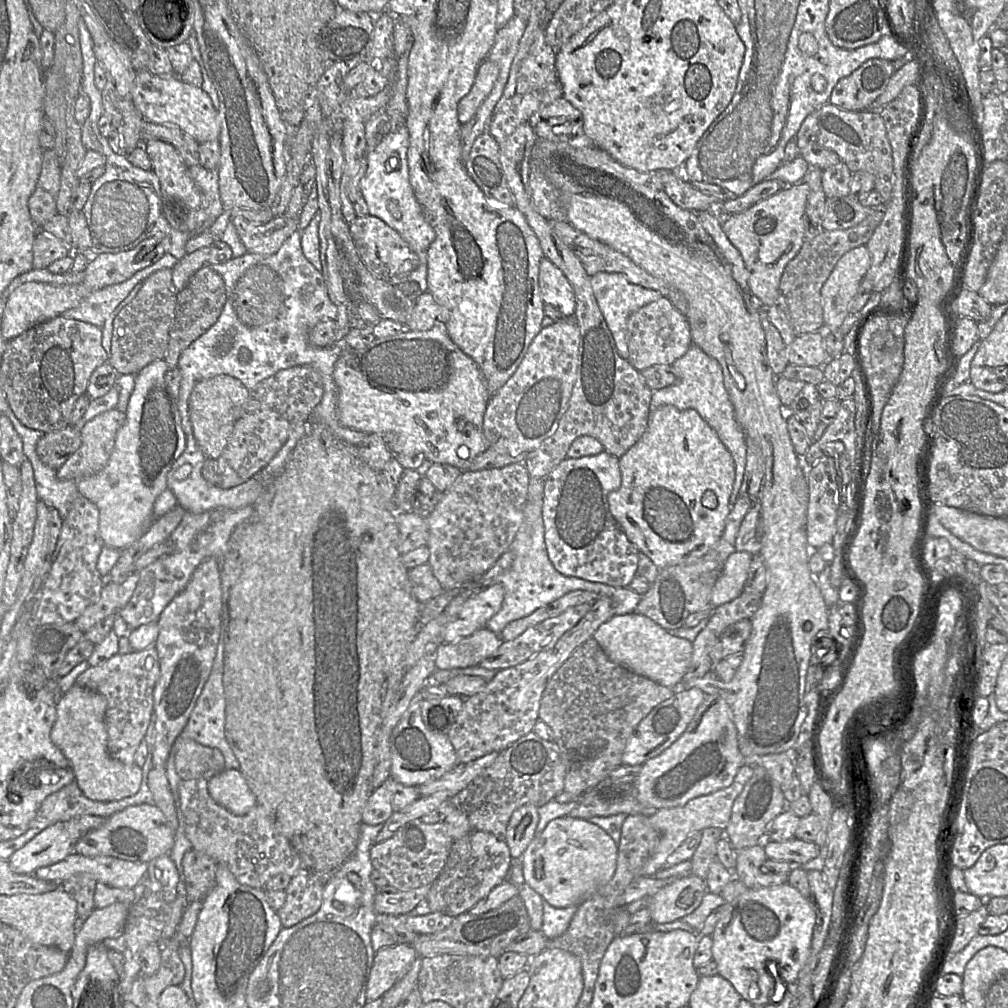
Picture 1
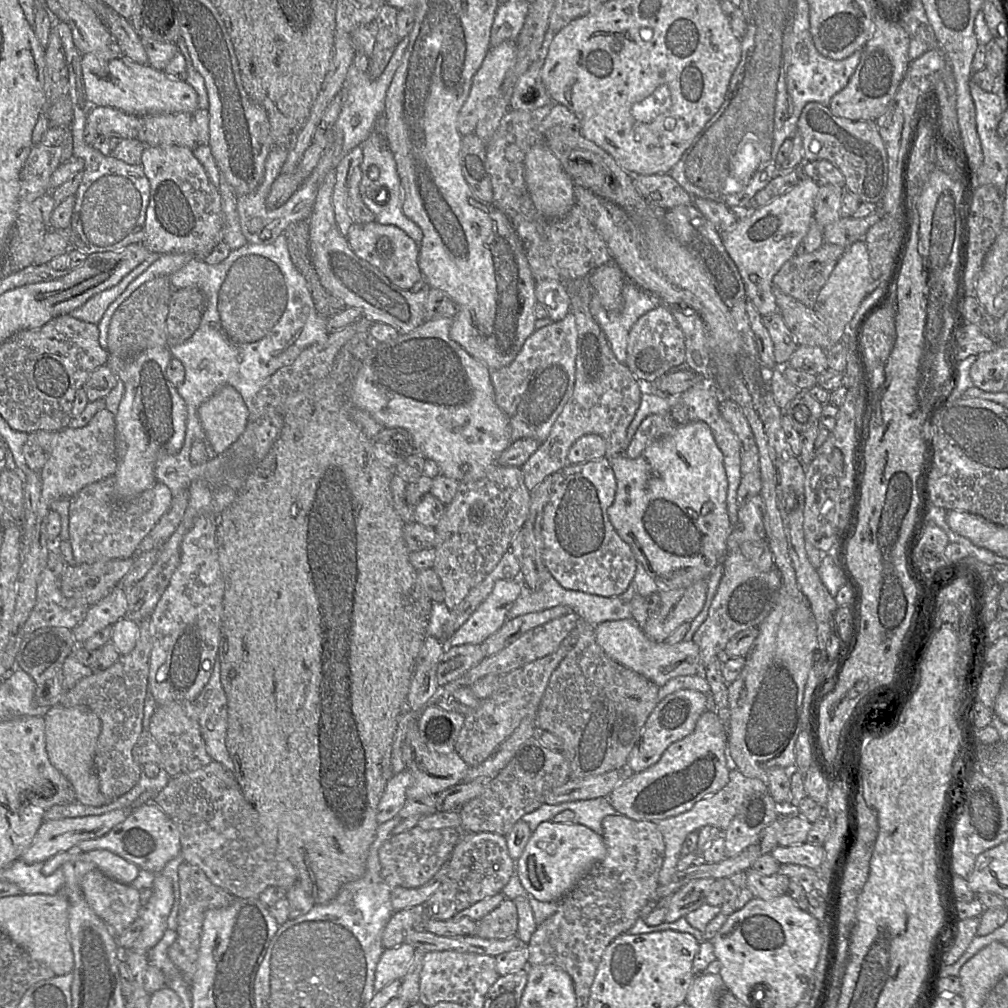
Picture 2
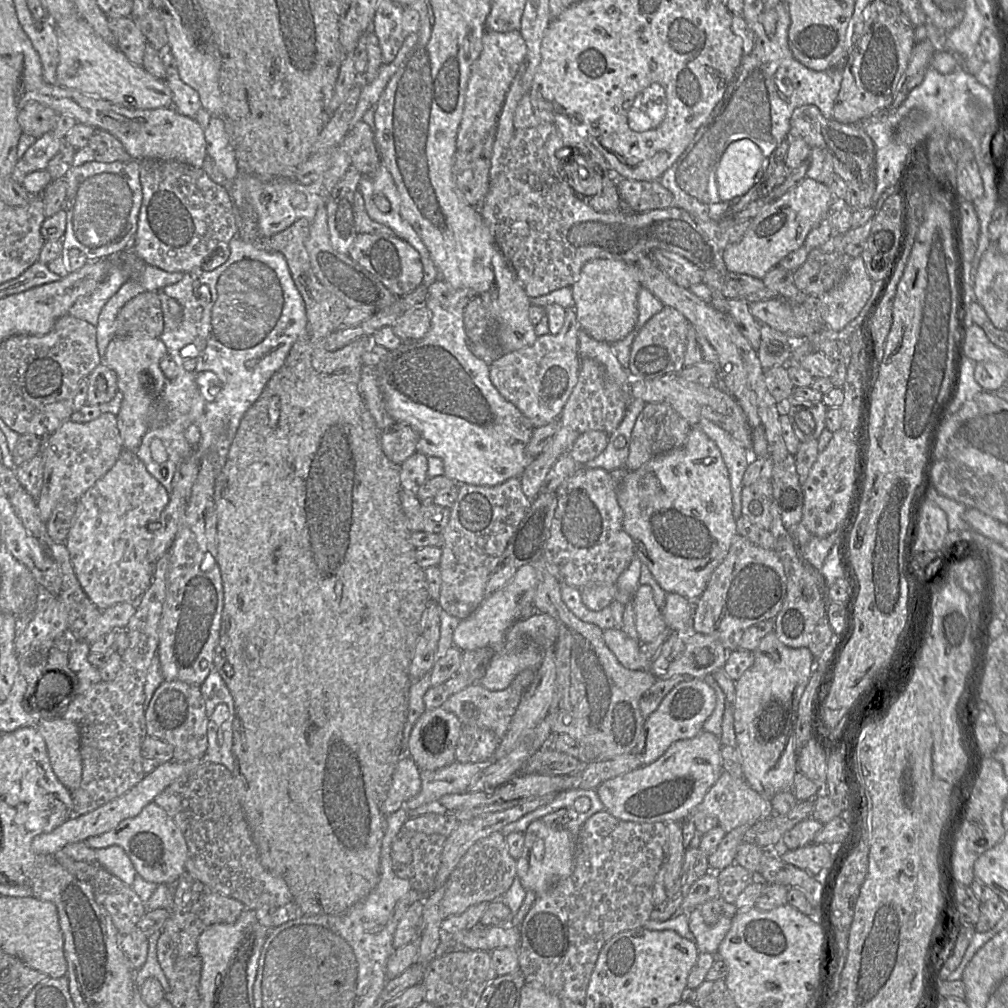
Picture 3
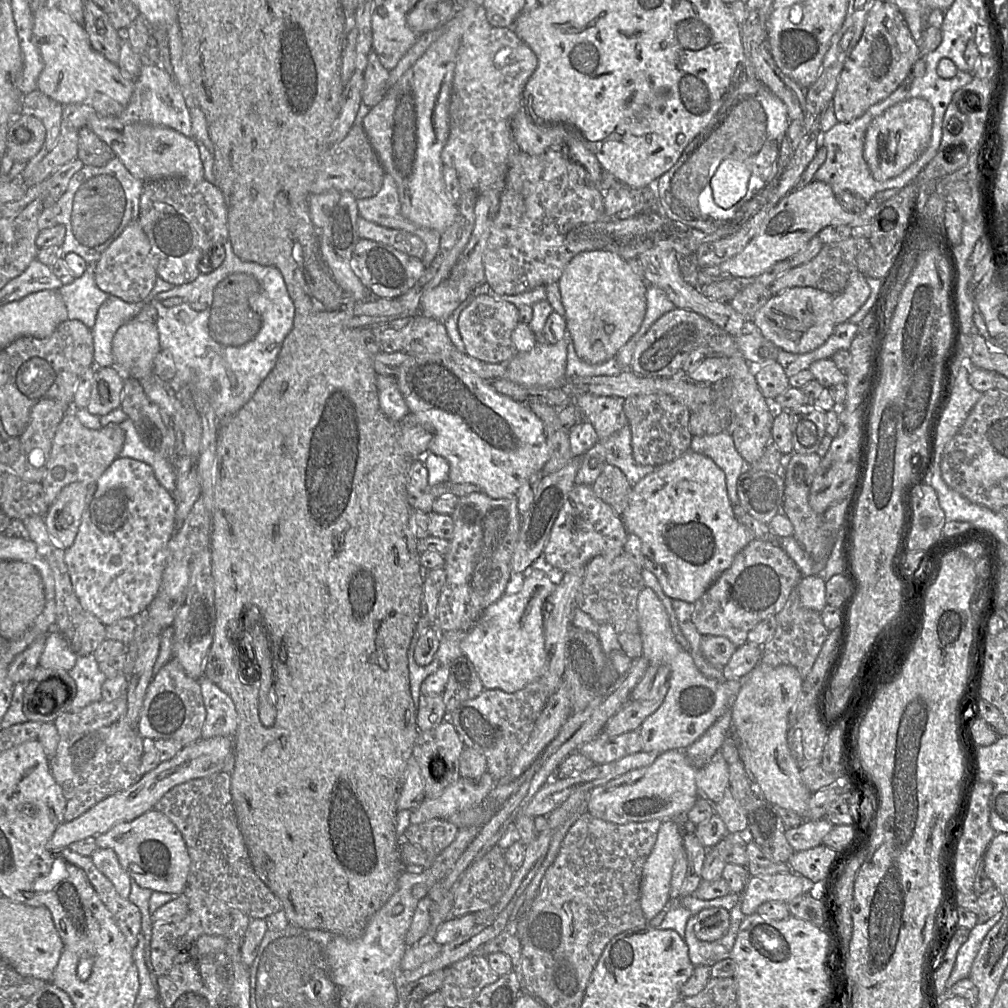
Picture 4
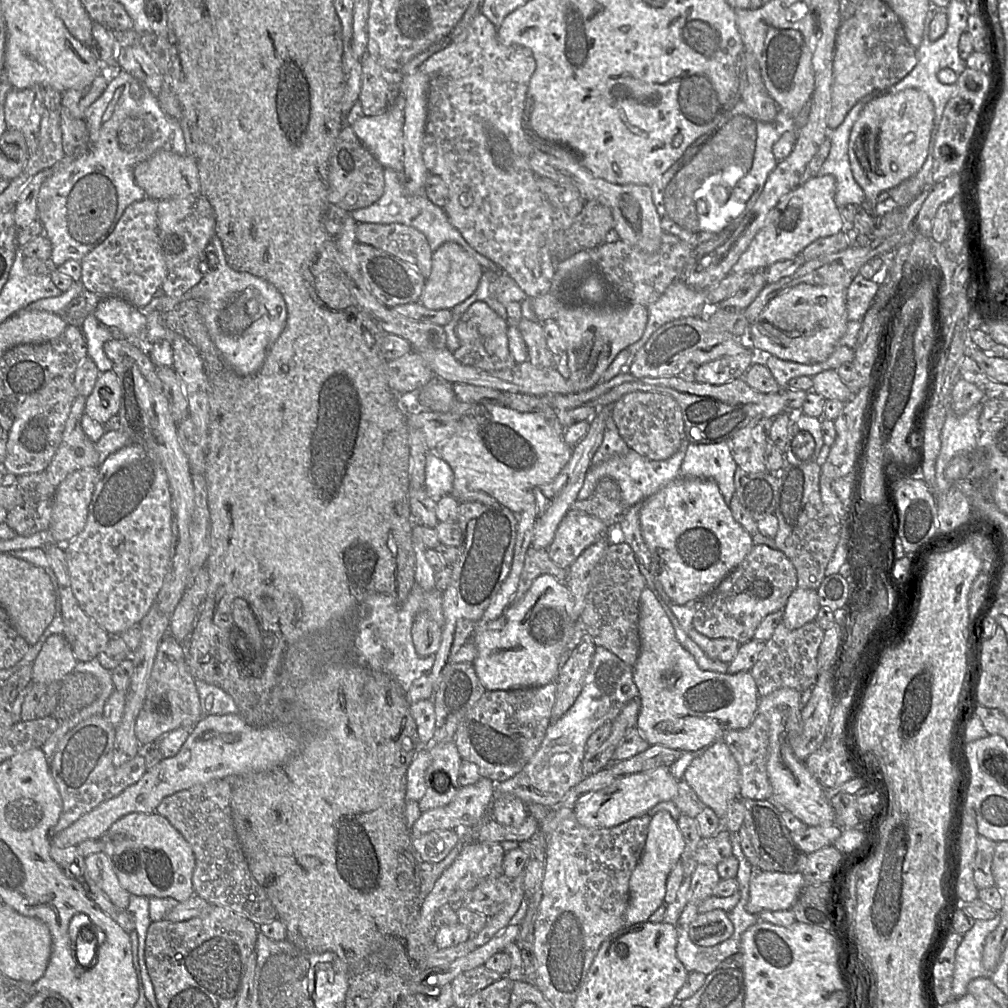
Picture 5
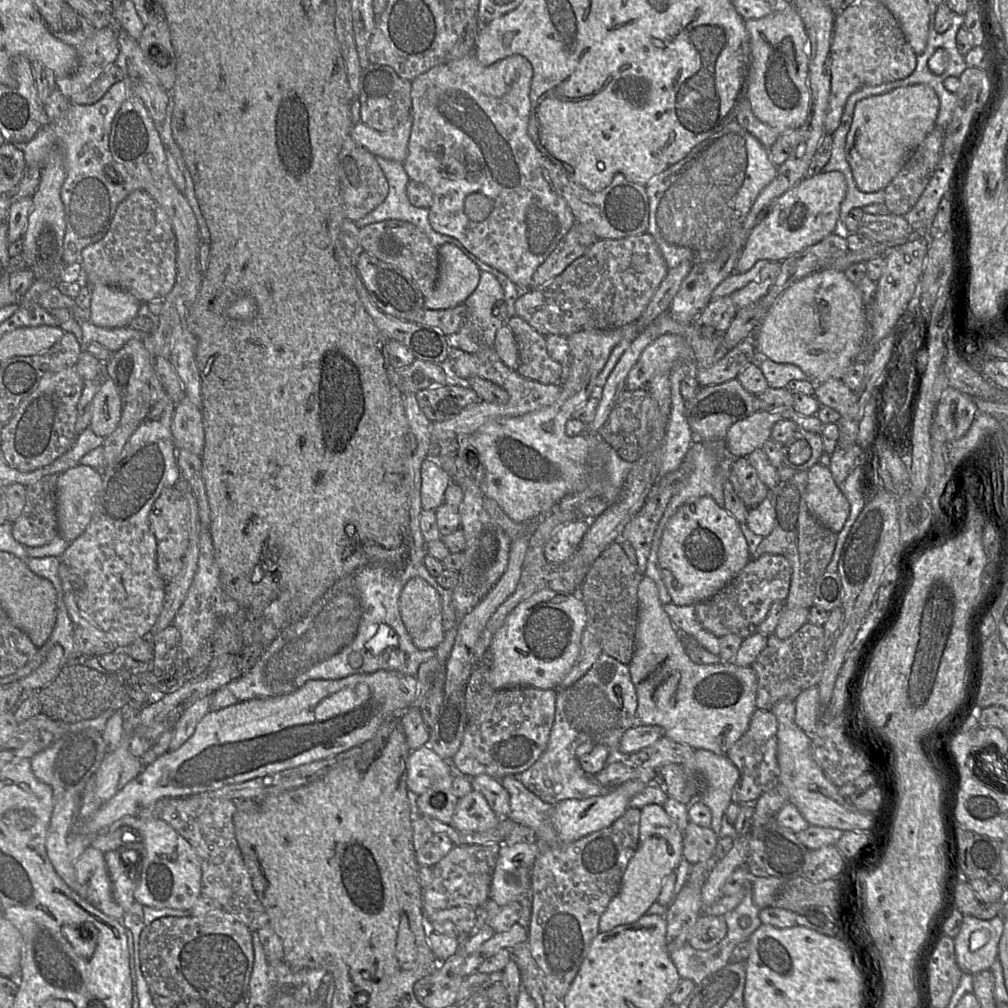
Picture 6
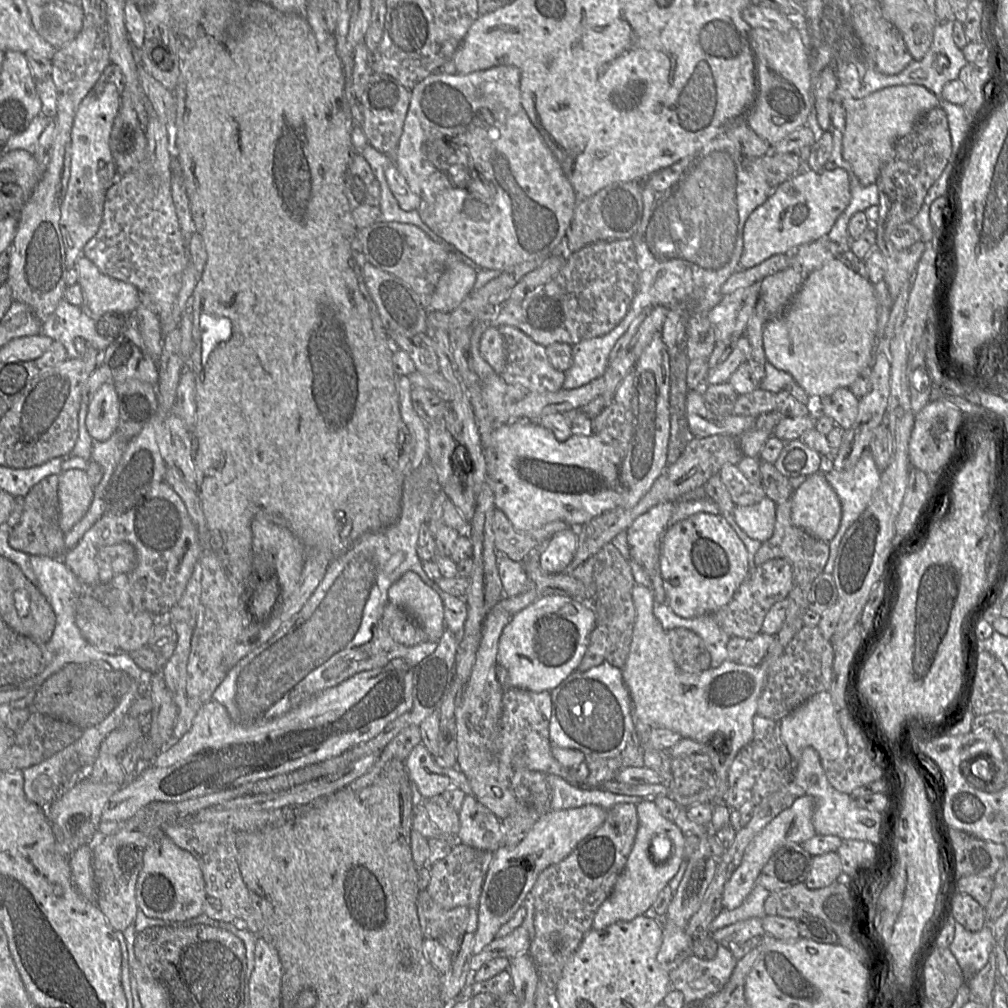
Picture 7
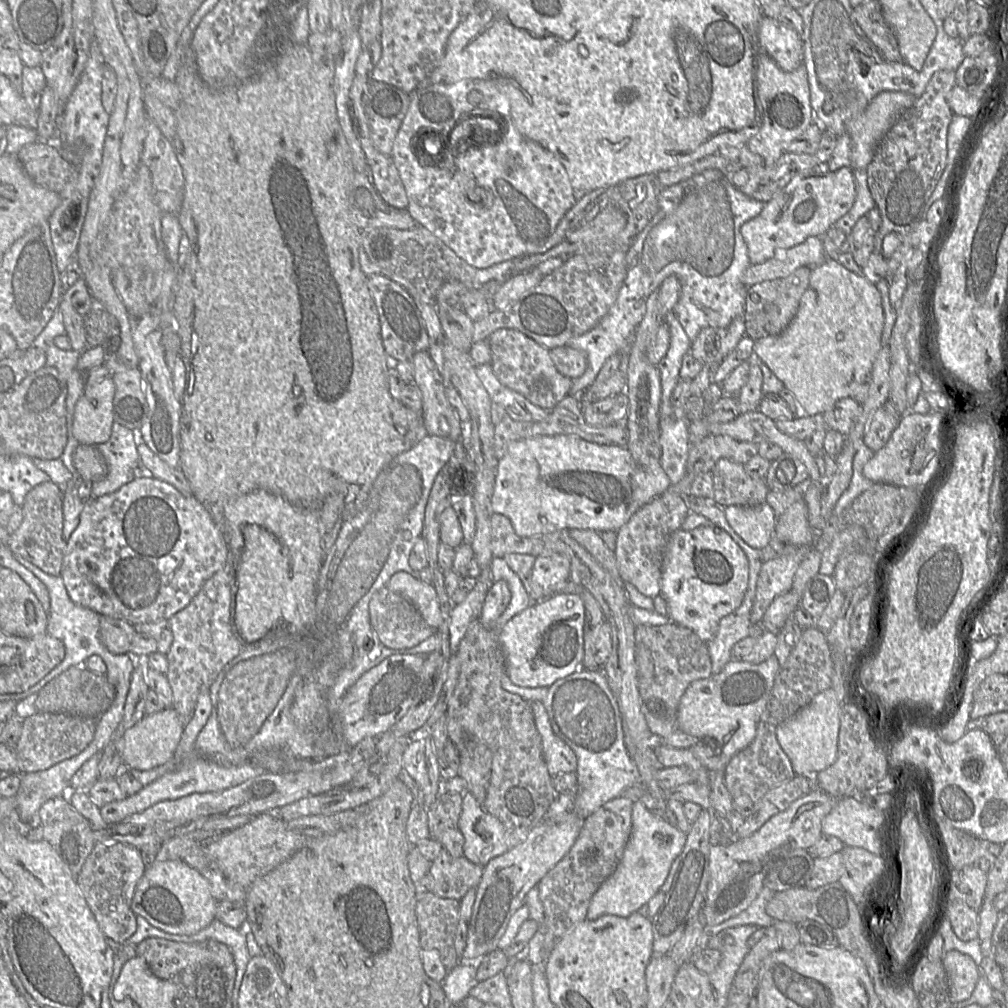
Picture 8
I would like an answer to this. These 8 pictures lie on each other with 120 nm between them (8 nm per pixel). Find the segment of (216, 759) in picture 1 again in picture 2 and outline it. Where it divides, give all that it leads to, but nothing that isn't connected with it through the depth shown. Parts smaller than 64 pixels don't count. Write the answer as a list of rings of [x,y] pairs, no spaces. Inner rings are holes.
[[[171,702],[159,705],[151,717],[147,732],[159,745],[163,754],[161,767],[167,771],[170,777],[196,771],[213,761],[207,752],[201,733],[195,702]]]

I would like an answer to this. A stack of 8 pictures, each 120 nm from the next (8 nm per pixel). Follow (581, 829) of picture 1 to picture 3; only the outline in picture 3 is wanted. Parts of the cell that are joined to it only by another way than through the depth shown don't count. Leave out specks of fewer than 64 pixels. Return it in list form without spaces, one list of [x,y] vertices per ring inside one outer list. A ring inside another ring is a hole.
[[[541,820],[533,821],[524,833],[522,855],[516,861],[517,876],[526,891],[543,893],[556,882],[570,876],[574,869],[575,838],[565,828],[552,828]]]

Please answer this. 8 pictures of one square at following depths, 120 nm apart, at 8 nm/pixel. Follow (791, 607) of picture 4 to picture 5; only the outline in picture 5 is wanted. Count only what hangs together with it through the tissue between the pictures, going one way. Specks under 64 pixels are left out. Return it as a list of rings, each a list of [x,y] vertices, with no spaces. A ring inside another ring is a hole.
[[[814,621],[793,630],[788,629],[781,622],[771,638],[765,642],[758,661],[750,670],[759,697],[767,696],[780,688],[793,688],[799,692],[812,689],[819,675],[817,655],[824,632]]]

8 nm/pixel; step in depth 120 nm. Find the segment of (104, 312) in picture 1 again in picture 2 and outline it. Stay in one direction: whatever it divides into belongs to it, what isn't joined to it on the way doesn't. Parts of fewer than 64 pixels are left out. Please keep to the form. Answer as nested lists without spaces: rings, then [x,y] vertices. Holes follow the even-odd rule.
[[[150,253],[141,264],[124,276],[121,281],[114,286],[95,294],[82,306],[73,310],[69,315],[73,318],[98,325],[109,304],[122,294],[131,281],[143,273],[160,257],[161,254],[159,253]]]

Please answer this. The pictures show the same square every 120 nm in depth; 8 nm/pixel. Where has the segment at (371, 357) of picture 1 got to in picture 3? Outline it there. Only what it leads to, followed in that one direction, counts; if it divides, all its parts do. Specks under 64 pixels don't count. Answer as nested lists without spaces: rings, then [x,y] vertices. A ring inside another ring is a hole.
[[[427,301],[431,325],[420,339],[402,342],[376,366],[385,406],[396,424],[414,429],[418,436],[418,453],[443,461],[445,477],[456,484],[495,486],[520,477],[534,458],[526,454],[526,446],[534,429],[521,411],[507,401],[490,379],[489,362],[476,357],[469,349],[464,326],[464,308],[444,308]]]

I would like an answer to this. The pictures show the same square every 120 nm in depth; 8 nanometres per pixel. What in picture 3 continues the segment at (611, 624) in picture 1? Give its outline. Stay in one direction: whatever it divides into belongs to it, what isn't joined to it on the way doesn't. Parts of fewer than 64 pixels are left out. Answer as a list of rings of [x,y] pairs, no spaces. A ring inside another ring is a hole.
[[[622,629],[603,631],[604,640],[622,666],[629,670],[649,670],[650,662],[641,652],[641,642],[630,638]],[[695,633],[683,641],[685,649],[681,656],[657,679],[670,679],[677,675],[703,679],[706,675],[723,669],[729,651],[716,638]]]

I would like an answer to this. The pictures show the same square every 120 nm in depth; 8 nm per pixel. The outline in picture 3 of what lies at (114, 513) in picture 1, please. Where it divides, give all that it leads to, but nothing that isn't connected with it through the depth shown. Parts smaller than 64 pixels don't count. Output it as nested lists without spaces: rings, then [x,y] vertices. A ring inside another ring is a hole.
[[[141,333],[117,335],[106,349],[102,363],[116,373],[118,390],[123,394],[117,425],[126,450],[136,452],[152,425],[161,425],[164,421],[164,389],[166,382],[170,381],[160,368],[160,361],[165,355],[167,349],[160,338]]]

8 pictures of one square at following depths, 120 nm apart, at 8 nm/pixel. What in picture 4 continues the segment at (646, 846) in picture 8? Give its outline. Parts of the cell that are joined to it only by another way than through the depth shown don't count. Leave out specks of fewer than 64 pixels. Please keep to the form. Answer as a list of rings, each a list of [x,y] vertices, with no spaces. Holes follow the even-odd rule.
[[[672,820],[661,822],[653,849],[644,863],[640,883],[640,904],[648,921],[666,909],[670,904],[670,883],[678,852],[683,849],[683,835],[680,826]]]

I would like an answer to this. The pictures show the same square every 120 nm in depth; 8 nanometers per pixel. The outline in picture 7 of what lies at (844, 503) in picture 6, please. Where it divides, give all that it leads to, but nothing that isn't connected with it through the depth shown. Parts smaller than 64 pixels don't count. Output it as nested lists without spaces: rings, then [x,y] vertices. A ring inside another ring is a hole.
[[[820,471],[807,476],[791,495],[792,523],[815,538],[832,540],[841,515],[839,497]]]

